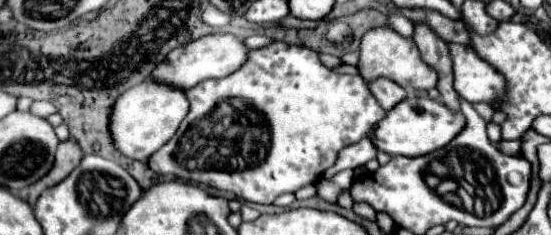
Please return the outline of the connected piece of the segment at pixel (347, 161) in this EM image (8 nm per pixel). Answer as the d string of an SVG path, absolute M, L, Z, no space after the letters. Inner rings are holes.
M365 137L365 139L361 139L361 141L353 143L353 145L349 145L349 147L345 147L345 149L339 153L337 163L335 163L329 171L323 173L323 178L331 179L337 171L357 169L357 167L365 165L367 161L375 159L377 153L379 153L379 149L373 145L373 141L371 141L369 137Z

